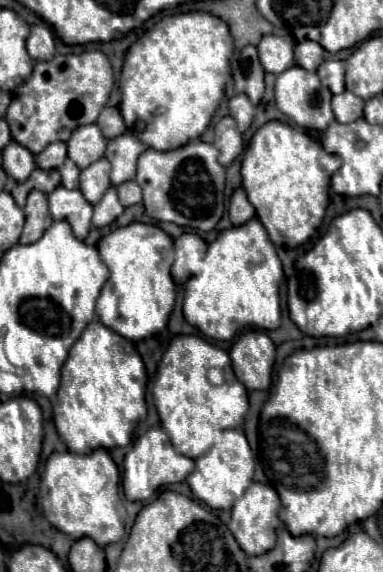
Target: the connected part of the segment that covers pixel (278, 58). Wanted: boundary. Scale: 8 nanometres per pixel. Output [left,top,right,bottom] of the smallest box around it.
[257,35,293,75]

